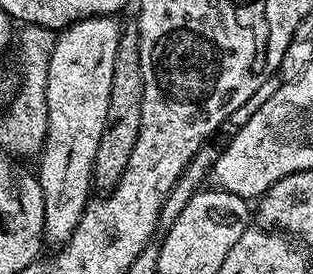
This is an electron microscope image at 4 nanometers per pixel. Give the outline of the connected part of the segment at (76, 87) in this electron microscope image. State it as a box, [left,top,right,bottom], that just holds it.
[38,16,122,246]

